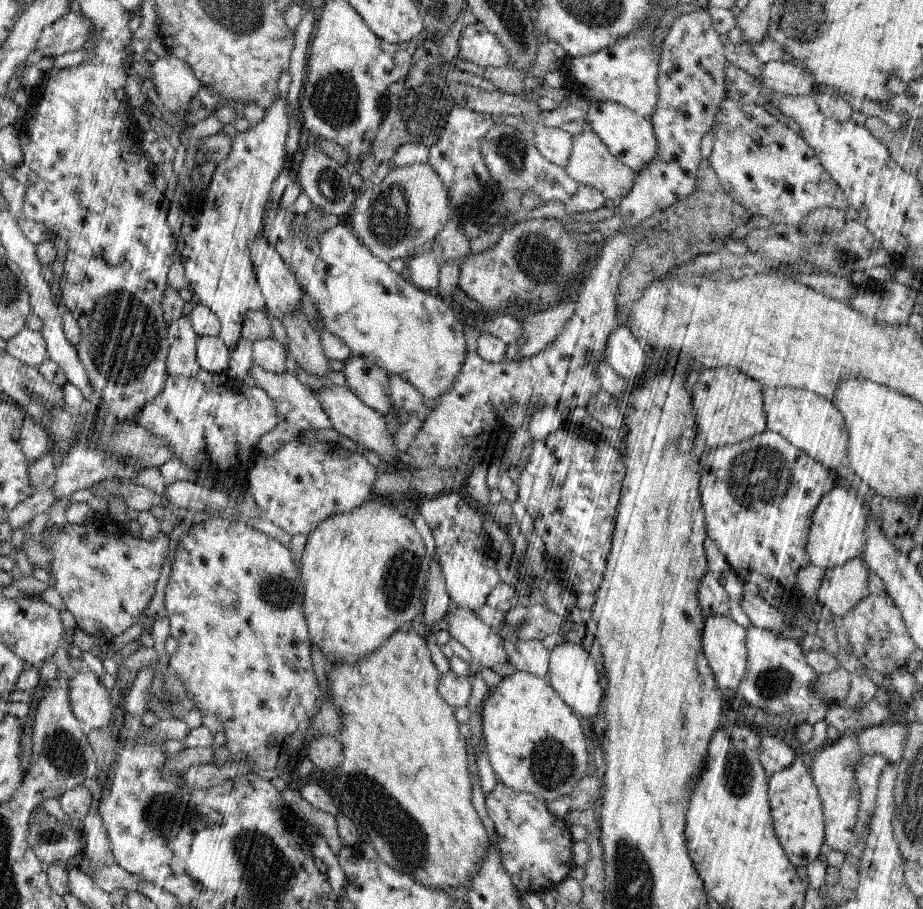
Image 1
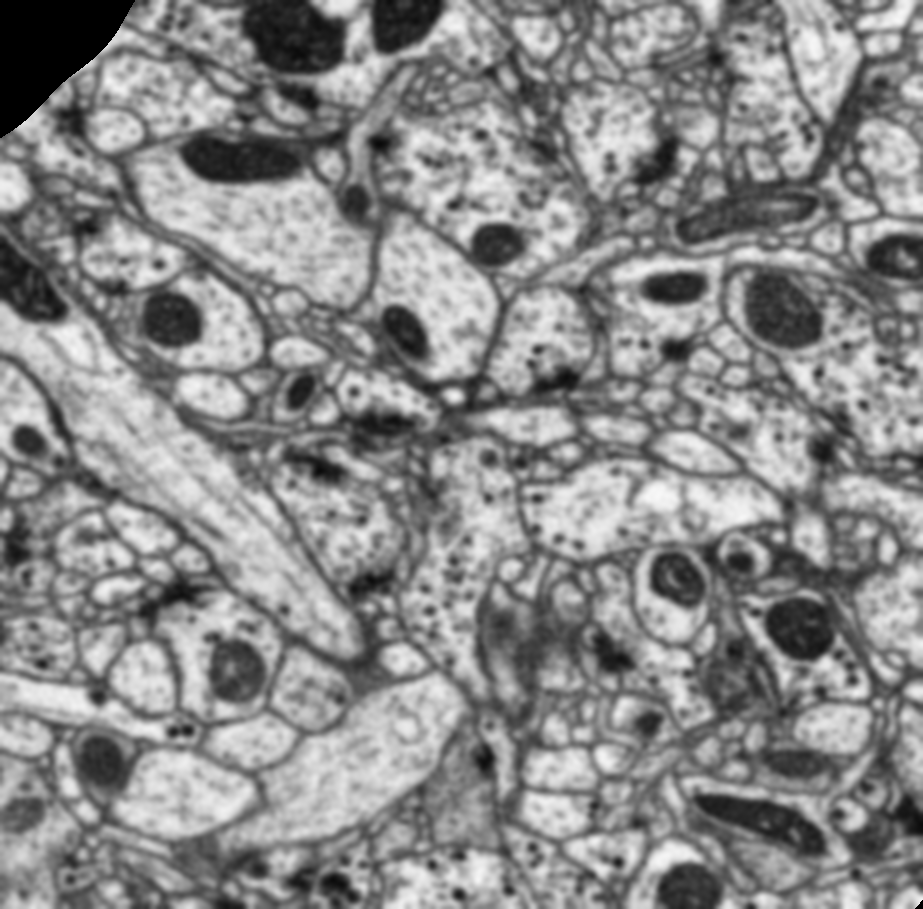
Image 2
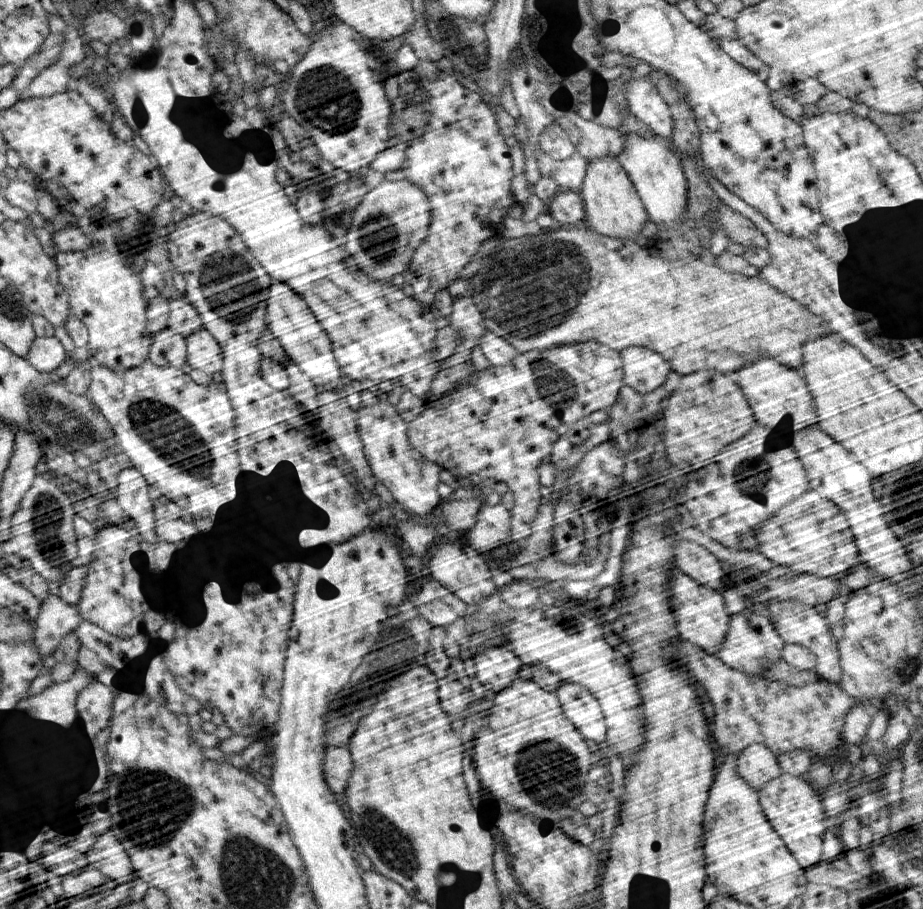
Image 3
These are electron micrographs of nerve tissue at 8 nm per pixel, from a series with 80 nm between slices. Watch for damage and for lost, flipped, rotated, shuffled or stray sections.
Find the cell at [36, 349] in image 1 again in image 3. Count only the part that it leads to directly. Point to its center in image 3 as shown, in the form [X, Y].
[45, 354]

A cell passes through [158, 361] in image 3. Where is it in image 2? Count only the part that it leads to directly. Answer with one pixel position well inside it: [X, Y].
[724, 338]

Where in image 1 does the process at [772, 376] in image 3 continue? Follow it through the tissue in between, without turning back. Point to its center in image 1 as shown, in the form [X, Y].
[813, 425]

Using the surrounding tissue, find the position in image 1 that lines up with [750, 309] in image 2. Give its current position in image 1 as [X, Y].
[139, 358]

